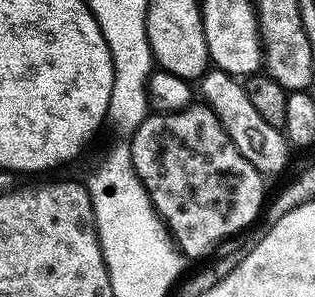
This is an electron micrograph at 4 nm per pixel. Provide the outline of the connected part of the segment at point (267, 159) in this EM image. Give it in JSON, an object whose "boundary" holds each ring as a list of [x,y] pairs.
{"boundary":[[[212,67],[204,72],[198,81],[197,92],[198,95],[199,92],[203,95],[200,96],[202,103],[215,111],[221,126],[227,131],[229,138],[237,146],[237,150],[241,150],[244,158],[258,172],[263,173],[264,177],[271,178],[278,172],[286,170],[287,159],[293,155],[293,149],[287,143],[286,135],[280,129],[269,126],[269,122],[265,122],[265,118],[257,114],[256,108],[250,104],[245,94],[242,83],[236,77],[223,72],[220,68]]]}

